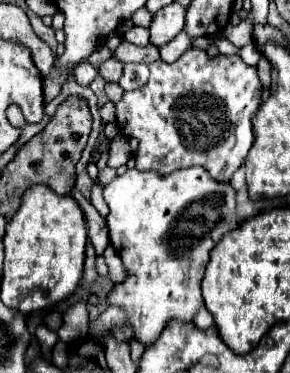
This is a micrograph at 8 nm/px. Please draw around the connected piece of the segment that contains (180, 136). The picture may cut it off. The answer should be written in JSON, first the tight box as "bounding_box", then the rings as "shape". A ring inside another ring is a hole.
{"bounding_box":[116,47,262,183],"shape":[[[192,47],[178,61],[164,63],[162,59],[148,65],[150,79],[146,85],[126,91],[116,103],[116,121],[126,137],[138,139],[138,149],[134,153],[136,169],[156,171],[158,175],[168,175],[176,169],[188,169],[194,165],[204,167],[214,181],[228,183],[234,171],[244,163],[252,141],[252,115],[260,107],[262,85],[256,67],[246,65],[238,55],[216,55],[210,57],[204,49]]]}

